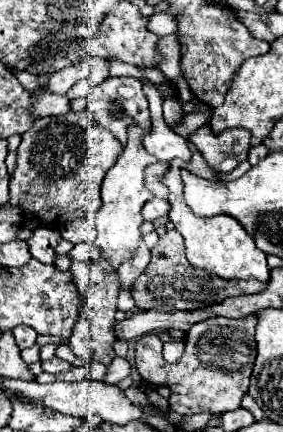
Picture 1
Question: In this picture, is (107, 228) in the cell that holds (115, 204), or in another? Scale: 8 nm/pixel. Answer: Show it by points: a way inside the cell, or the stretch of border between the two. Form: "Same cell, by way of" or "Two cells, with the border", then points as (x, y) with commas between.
Same cell, by way of (119, 218)

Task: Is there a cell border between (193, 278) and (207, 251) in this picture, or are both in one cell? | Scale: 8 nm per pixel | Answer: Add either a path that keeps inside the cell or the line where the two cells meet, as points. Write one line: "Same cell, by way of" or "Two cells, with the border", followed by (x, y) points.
Two cells, with the border (175, 230), (184, 238), (186, 259), (188, 259), (190, 265), (203, 269), (203, 272), (221, 277), (223, 280), (253, 280), (258, 285), (265, 285)

